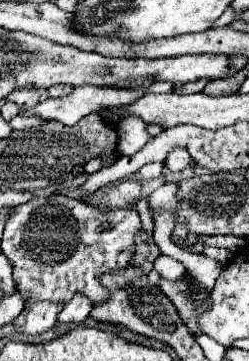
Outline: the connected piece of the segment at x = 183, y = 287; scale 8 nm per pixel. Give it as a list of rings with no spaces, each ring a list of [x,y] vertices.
[[[184,273],[180,279],[160,279],[158,287],[164,291],[164,295],[176,305],[180,319],[188,327],[192,335],[200,333],[200,325],[196,325],[196,313],[200,313],[200,305],[210,297],[206,289],[202,289],[198,283],[190,279],[188,273]]]

